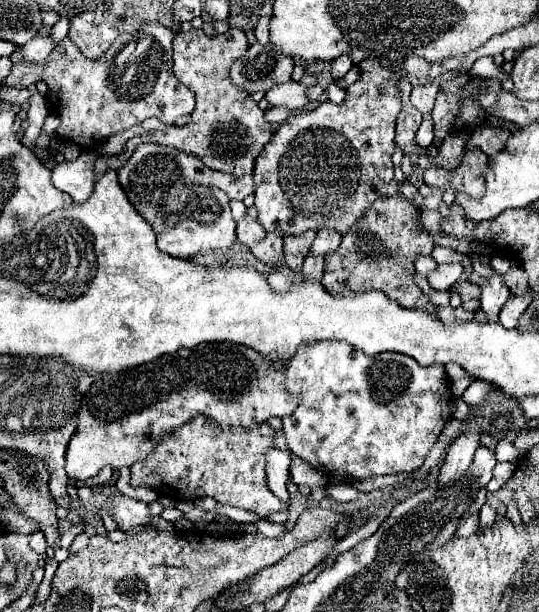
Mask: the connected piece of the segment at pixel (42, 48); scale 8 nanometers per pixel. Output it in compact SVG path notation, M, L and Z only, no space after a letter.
M35 35L29 43L25 43L21 49L23 49L23 59L25 61L33 61L33 63L41 63L51 51L53 51L55 43L49 35Z

